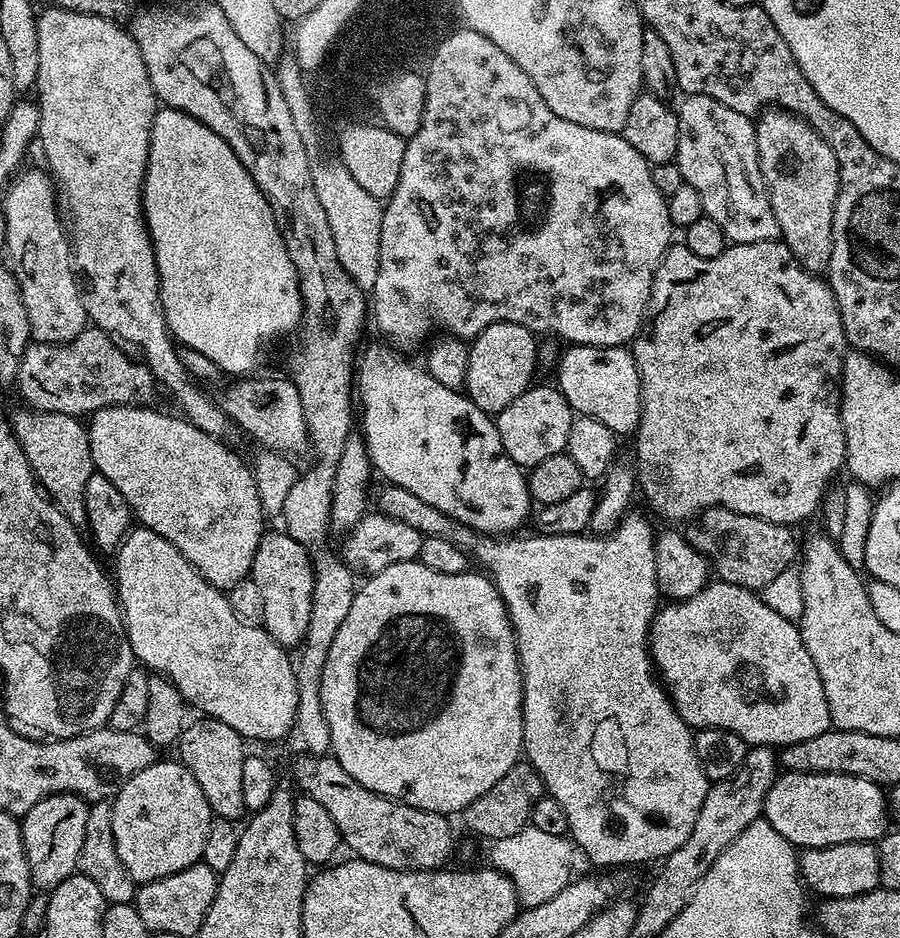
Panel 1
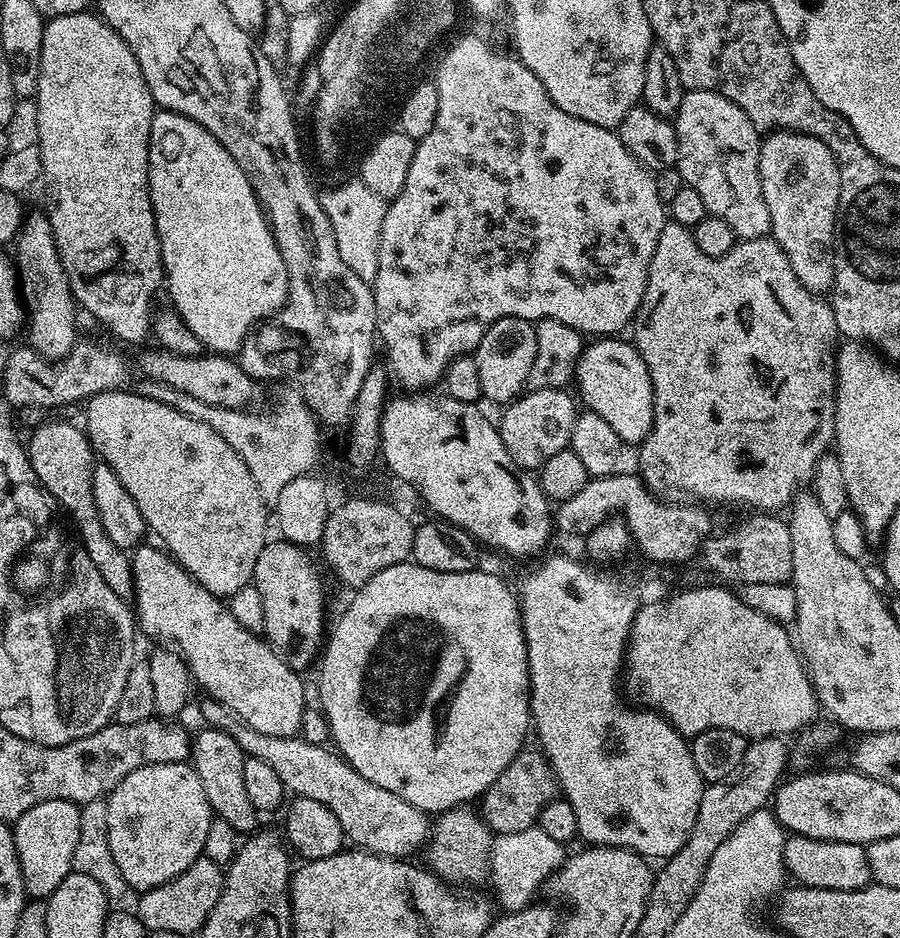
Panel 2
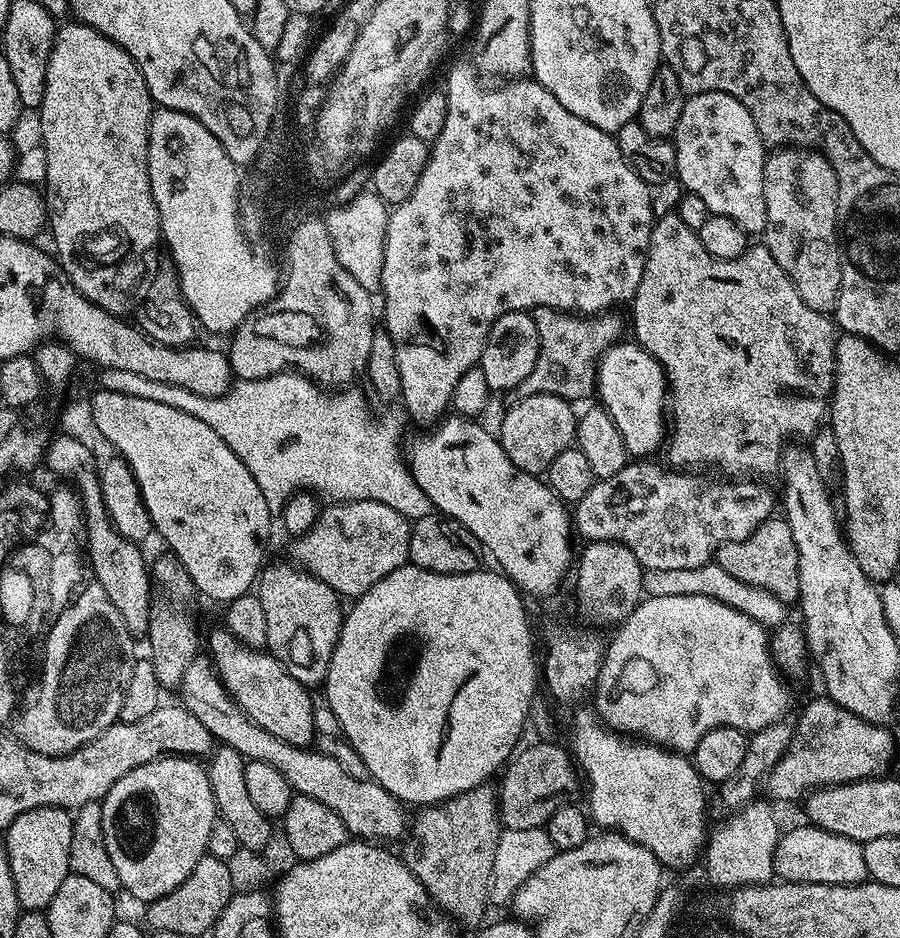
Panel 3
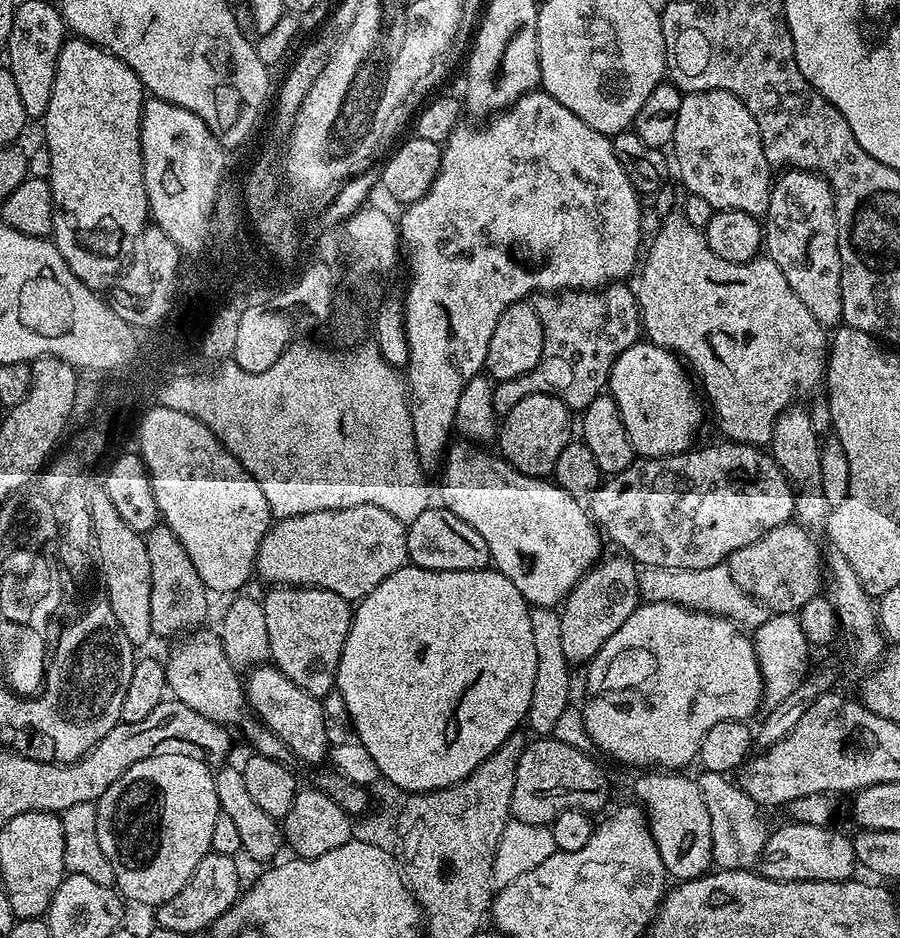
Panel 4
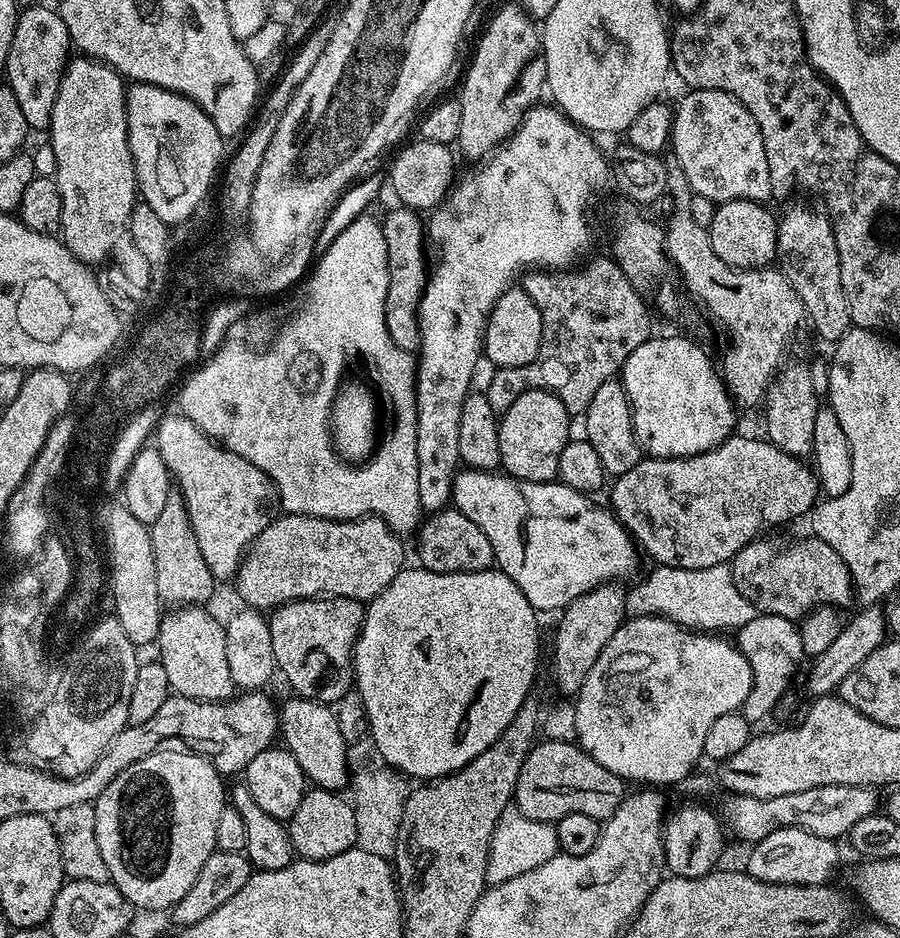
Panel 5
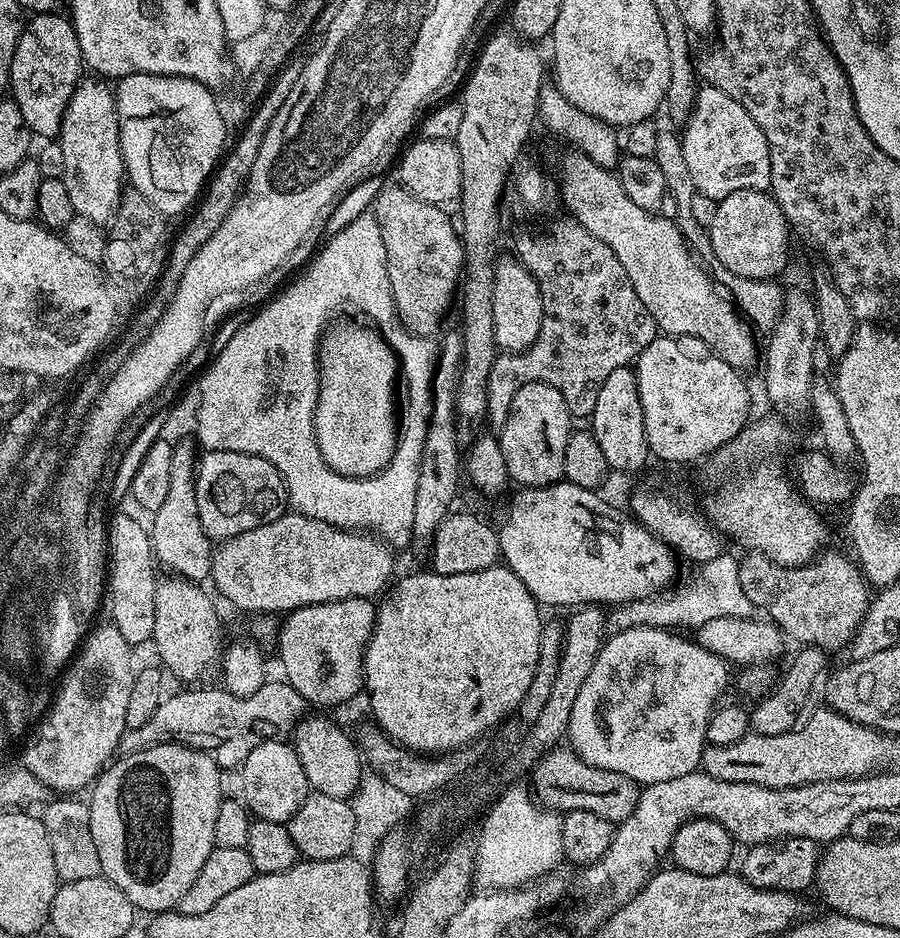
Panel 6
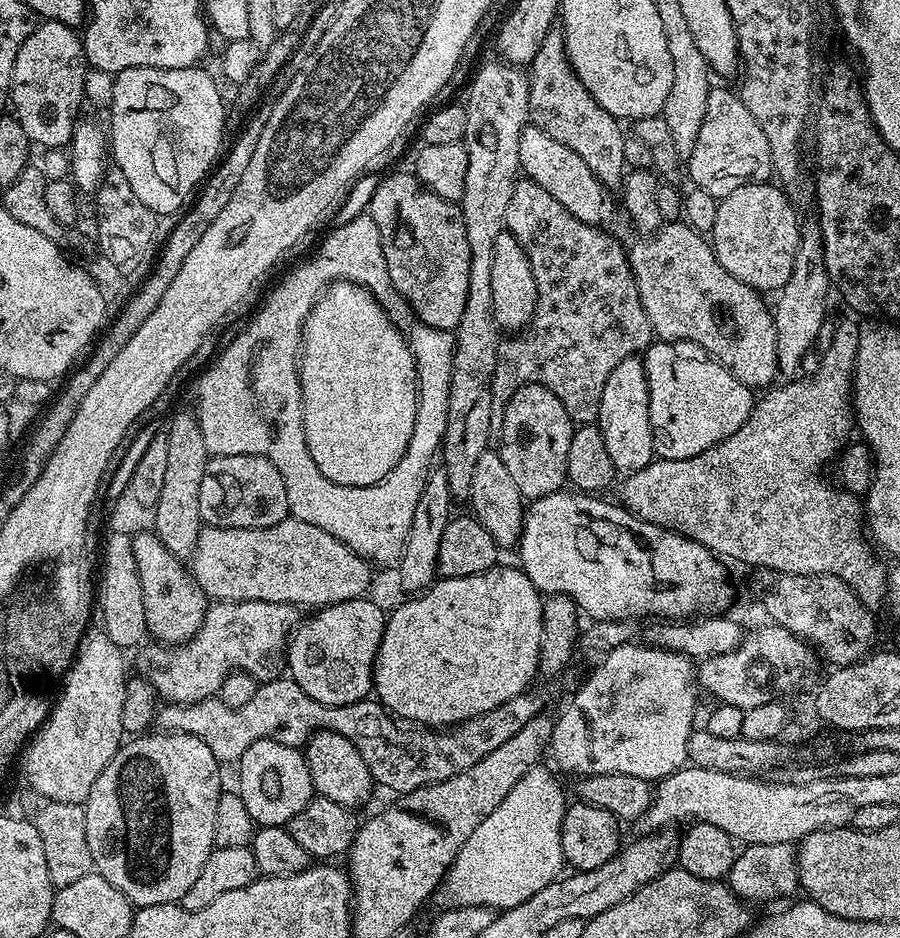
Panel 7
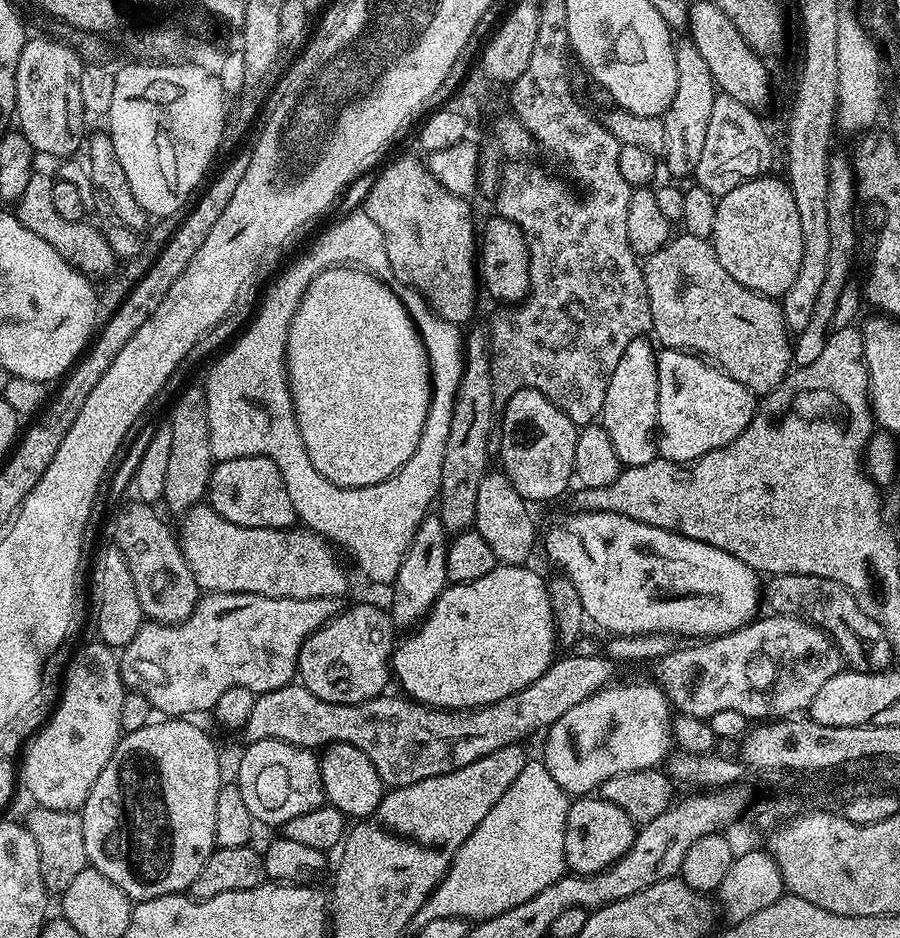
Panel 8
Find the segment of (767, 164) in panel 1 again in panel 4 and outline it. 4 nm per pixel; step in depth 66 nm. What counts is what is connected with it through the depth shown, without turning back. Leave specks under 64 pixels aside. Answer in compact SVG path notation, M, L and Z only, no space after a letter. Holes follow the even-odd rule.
M789 168L775 177L768 214L762 224L762 244L767 259L776 263L782 274L786 274L790 290L802 298L802 306L814 314L825 330L835 329L844 318L842 262L838 250L834 194L819 172Z

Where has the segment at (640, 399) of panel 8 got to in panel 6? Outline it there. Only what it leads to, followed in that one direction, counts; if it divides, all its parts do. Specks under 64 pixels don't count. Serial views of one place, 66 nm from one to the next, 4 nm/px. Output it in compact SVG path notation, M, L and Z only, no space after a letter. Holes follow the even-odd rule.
M631 367L612 371L606 382L602 382L602 390L598 390L598 402L594 402L590 423L590 430L613 473L636 472L650 460L642 402L638 398L638 382Z

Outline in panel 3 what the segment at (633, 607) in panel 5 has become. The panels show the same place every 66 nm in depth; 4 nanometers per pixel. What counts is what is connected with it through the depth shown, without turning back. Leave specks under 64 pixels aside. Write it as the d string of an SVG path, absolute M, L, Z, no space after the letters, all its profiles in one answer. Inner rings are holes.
M714 562L703 564L694 570L647 570L644 574L644 591L648 596L658 598L666 598L674 594L698 594L706 598L714 598L718 602L726 602L726 606L734 606L734 610L742 610L746 618L754 618L754 622L769 630L777 629L789 619L789 605L774 598L770 590L762 590L758 586L738 582L738 578L734 578Z

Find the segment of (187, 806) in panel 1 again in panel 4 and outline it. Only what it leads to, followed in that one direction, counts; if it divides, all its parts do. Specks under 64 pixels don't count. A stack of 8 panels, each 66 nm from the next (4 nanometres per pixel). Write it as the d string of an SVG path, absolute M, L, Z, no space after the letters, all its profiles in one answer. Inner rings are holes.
M161 750L155 756L142 758L142 762L130 766L95 805L98 842L114 870L114 887L125 901L151 906L170 902L170 898L190 882L190 874L194 874L198 862L212 851L210 834L214 831L214 818L220 813L220 803L218 794L214 794L213 769L199 755L184 750Z

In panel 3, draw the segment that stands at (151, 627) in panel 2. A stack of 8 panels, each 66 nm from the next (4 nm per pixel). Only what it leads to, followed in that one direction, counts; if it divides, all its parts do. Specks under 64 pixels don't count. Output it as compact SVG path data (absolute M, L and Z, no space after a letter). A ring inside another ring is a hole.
M224 626L209 634L208 648L210 659L216 665L216 673L220 675L232 701L250 719L258 722L262 730L299 748L309 747L313 743L312 735L317 735L318 729L317 713L312 710L312 696L308 693L311 691L305 685L299 684L271 652L247 648Z

